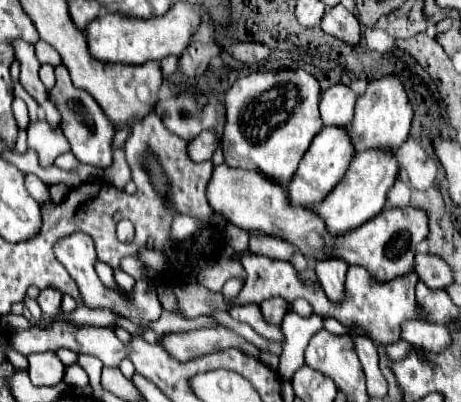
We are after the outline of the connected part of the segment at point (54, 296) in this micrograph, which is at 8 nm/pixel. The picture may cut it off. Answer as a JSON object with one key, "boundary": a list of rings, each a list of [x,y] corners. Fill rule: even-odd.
{"boundary":[[[51,288],[49,290],[41,290],[37,302],[39,302],[39,306],[41,306],[45,316],[55,316],[55,314],[61,312],[61,296],[63,294],[59,290],[51,290]]]}

